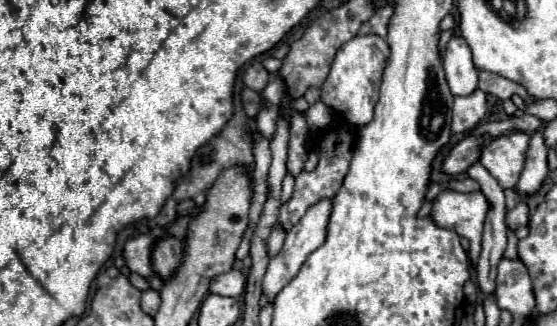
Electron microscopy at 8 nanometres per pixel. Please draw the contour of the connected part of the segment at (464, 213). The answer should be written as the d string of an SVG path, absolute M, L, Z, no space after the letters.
M440 192L434 202L432 202L432 220L440 228L454 230L458 236L464 236L470 240L470 262L472 268L476 268L478 256L480 256L480 240L482 240L482 228L484 228L484 218L488 212L490 204L484 198L482 192Z

